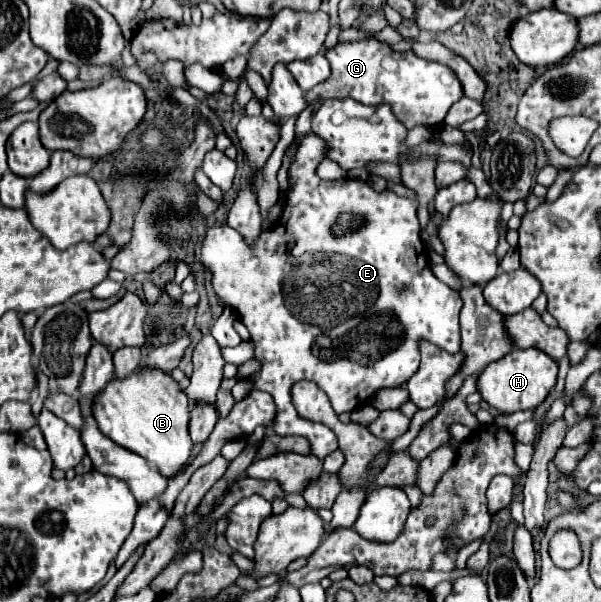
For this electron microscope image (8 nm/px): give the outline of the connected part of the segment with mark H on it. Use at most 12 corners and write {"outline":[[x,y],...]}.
{"outline":[[537,348],[489,364],[477,390],[499,412],[535,410],[559,366]]}

